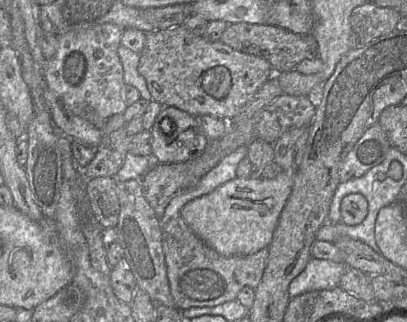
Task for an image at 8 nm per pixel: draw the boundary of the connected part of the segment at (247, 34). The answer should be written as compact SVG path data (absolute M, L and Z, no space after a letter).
M228 24L221 35L220 41L234 50L264 58L270 63L274 73L291 71L303 60L318 57L319 53L318 42L312 33L297 34L285 28L269 24Z

